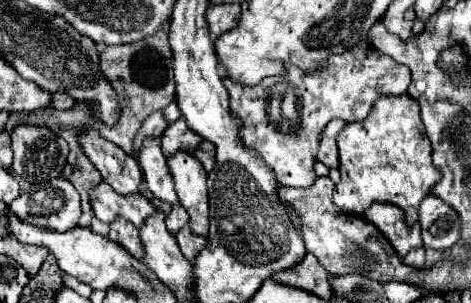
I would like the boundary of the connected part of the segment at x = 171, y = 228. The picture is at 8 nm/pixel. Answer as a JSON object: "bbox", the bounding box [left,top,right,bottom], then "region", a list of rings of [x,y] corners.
{"bbox":[166,204,188,234],"region":[[[174,204],[174,206],[172,206],[172,212],[166,216],[168,232],[178,234],[178,230],[180,230],[182,226],[186,226],[186,224],[188,224],[188,214],[186,214],[186,210],[184,210],[180,204]]]}

